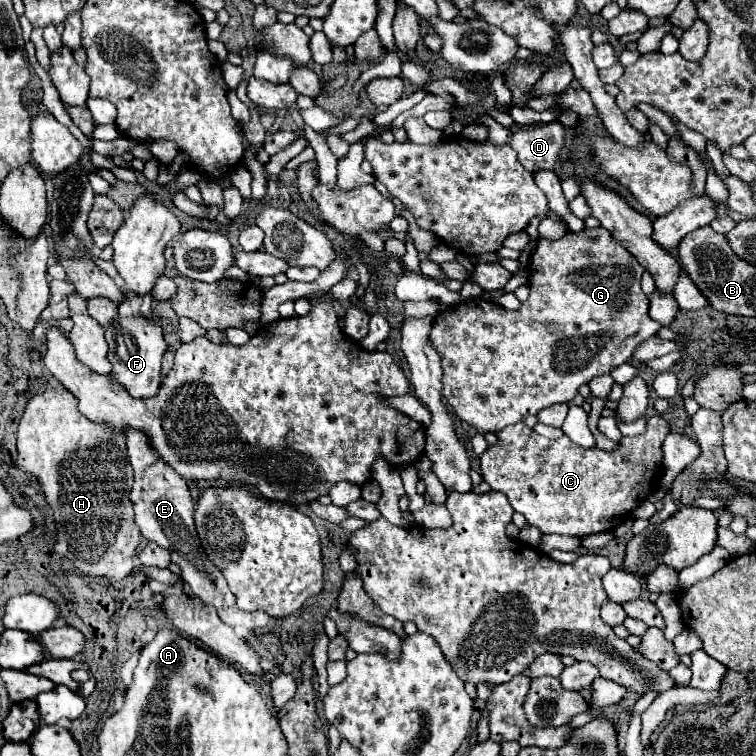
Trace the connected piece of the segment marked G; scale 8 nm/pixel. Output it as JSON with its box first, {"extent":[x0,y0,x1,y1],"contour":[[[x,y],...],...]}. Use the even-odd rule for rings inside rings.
{"extent":[430,226,662,432],"contour":[[[602,226],[586,228],[584,232],[568,232],[560,240],[540,238],[540,242],[530,258],[528,268],[530,268],[530,298],[528,298],[528,302],[524,302],[520,306],[518,312],[510,312],[494,302],[482,302],[482,298],[474,298],[474,302],[462,302],[462,304],[450,306],[450,310],[446,310],[434,318],[434,328],[430,332],[430,338],[442,356],[442,368],[444,368],[442,396],[444,396],[444,402],[454,410],[454,414],[460,420],[470,422],[480,432],[500,432],[506,426],[522,422],[524,416],[528,416],[528,414],[538,414],[542,408],[548,408],[548,406],[558,404],[558,402],[570,402],[578,394],[578,386],[590,382],[594,376],[608,374],[612,368],[624,364],[634,354],[634,350],[642,344],[642,340],[656,336],[658,330],[662,328],[660,322],[656,322],[648,316],[648,296],[640,288],[640,278],[644,274],[644,266],[640,266],[638,260],[626,248],[622,248],[616,240],[612,240],[610,232]],[[558,352],[568,352],[568,366],[566,368],[554,368],[554,356]]]}

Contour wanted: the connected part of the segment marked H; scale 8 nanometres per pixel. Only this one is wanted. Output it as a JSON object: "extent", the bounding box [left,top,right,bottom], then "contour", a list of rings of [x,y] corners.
{"extent":[18,382,140,580],"contour":[[[56,382],[54,386],[44,386],[44,392],[38,392],[34,394],[26,408],[24,408],[24,416],[20,420],[20,426],[18,426],[18,464],[24,472],[32,474],[40,484],[42,484],[42,490],[54,510],[54,520],[56,520],[56,526],[58,526],[58,538],[56,538],[56,544],[54,544],[54,552],[68,558],[80,572],[84,574],[92,574],[92,576],[108,576],[112,580],[122,580],[126,578],[132,568],[134,568],[134,560],[136,560],[136,546],[140,542],[140,532],[138,532],[138,526],[134,522],[134,502],[128,498],[128,492],[130,492],[130,484],[132,484],[132,472],[130,472],[130,464],[128,464],[128,448],[126,448],[126,436],[122,436],[124,432],[108,426],[108,424],[102,424],[102,422],[92,422],[88,420],[80,410],[78,410],[78,400],[76,396],[66,390],[60,382]]]}

